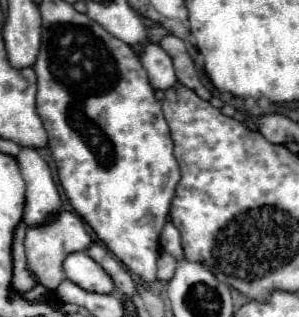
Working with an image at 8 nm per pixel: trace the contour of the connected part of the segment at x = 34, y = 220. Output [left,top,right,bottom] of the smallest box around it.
[17,149,61,225]

